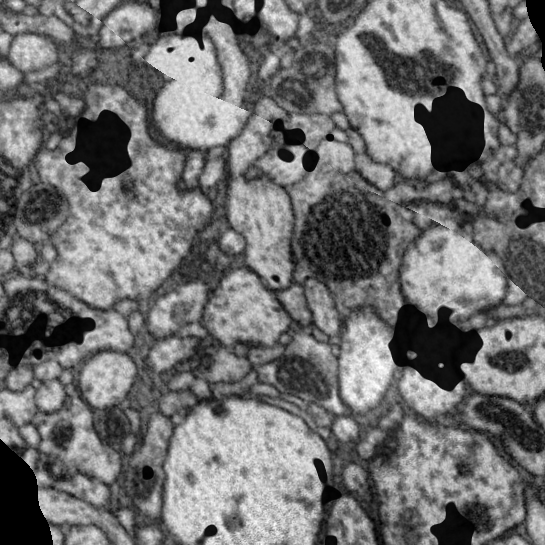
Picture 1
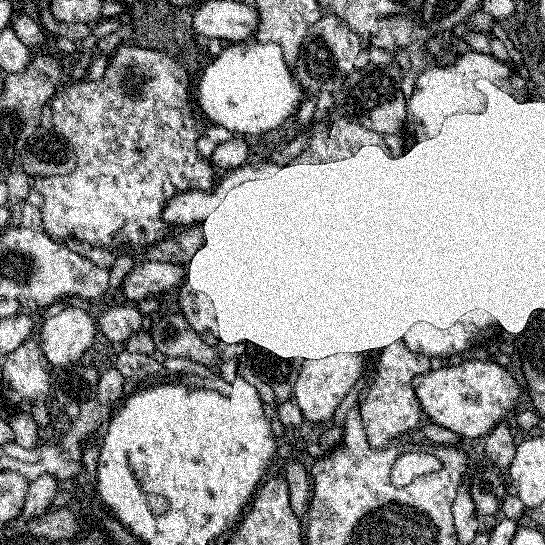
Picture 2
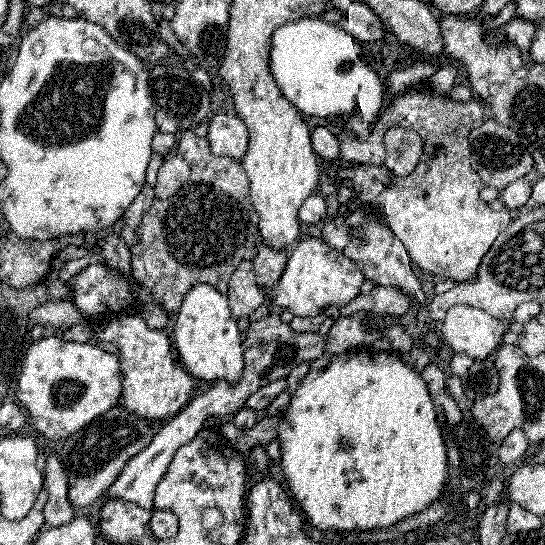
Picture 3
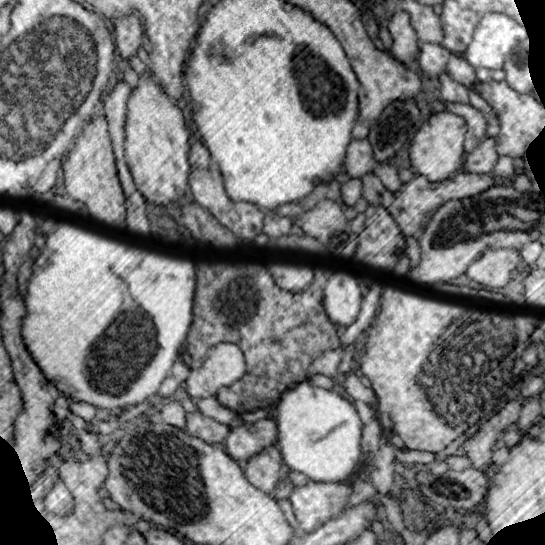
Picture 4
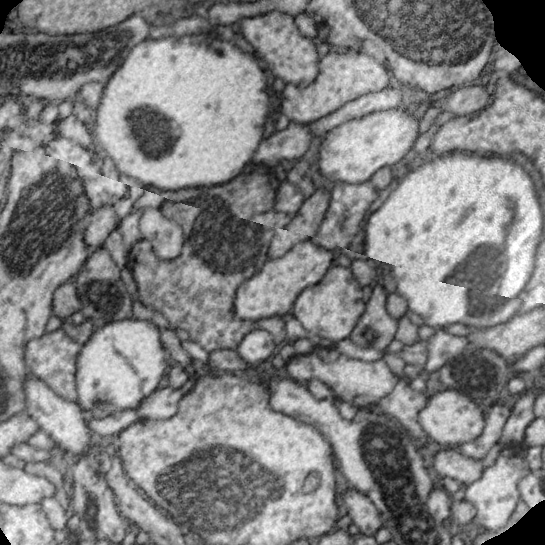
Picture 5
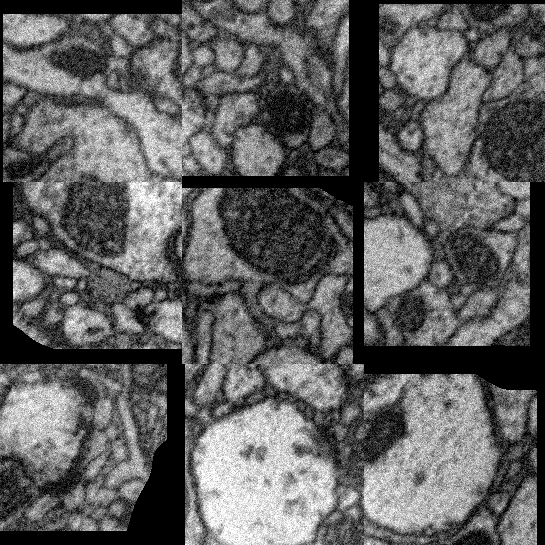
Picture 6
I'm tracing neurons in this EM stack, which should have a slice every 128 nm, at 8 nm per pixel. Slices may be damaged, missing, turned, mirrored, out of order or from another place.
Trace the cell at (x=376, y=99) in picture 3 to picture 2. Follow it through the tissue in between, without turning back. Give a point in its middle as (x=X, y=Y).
(x=247, y=90)

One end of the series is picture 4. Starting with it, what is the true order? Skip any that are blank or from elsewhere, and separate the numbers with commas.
4, 5, 6, 2, 1, 3

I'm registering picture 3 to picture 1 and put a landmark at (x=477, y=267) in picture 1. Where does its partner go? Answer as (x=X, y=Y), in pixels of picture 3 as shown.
(x=82, y=293)

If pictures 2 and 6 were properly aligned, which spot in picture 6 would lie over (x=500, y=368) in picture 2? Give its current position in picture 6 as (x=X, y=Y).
(x=337, y=417)

